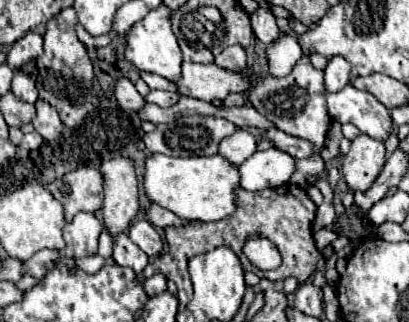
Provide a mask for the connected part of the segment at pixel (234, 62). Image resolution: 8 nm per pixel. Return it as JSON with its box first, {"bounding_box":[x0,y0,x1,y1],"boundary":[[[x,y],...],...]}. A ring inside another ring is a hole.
{"bounding_box":[214,46,246,72],"boundary":[[[230,46],[214,58],[214,64],[230,72],[240,72],[246,68],[246,52],[242,46]]]}

